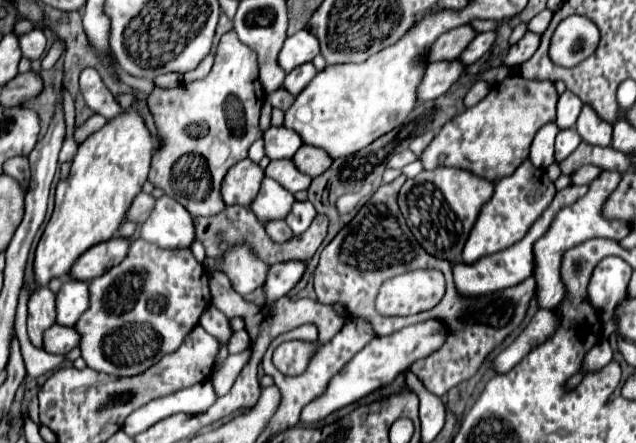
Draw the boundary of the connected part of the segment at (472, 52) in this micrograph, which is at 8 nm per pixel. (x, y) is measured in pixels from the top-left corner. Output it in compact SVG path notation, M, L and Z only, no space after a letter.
M495 31L479 33L479 35L469 43L469 47L461 53L461 61L463 61L465 65L475 63L479 57L483 57L483 55L491 49L491 45L495 43L495 39L497 39L497 33L495 33Z

